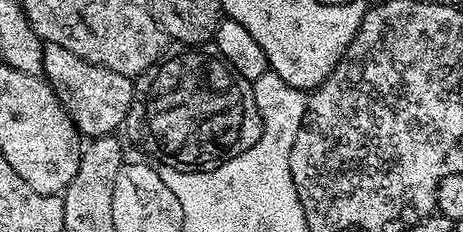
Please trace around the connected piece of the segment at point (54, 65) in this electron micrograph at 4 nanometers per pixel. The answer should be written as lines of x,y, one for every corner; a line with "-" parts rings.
50,42
43,45
42,75
53,85
59,101
84,137
110,136
126,125
129,106
133,106
135,97
135,80
132,77
89,62
73,54
73,50

